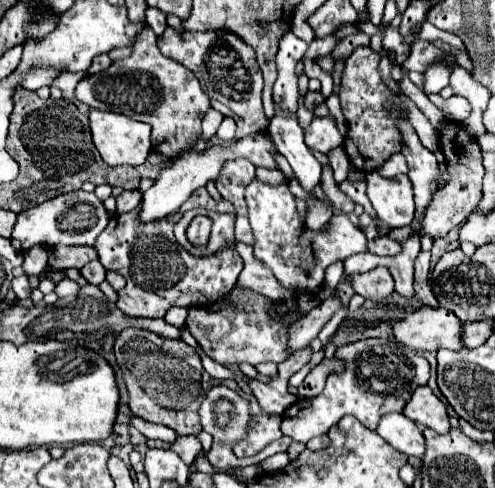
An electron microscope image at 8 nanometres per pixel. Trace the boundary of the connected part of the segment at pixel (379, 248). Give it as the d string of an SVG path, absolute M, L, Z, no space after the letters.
M377 238L377 240L373 240L373 242L369 242L367 244L369 248L369 252L373 252L373 254L389 254L389 256L395 256L401 248L399 248L399 244L397 242L393 242L391 238Z

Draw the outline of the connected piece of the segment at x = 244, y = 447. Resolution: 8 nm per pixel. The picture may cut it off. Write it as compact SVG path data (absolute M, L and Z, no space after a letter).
M227 380L225 384L227 384L231 390L239 392L243 398L249 400L249 412L251 412L251 416L254 415L253 422L248 429L248 436L243 438L243 442L235 442L235 444L233 444L235 456L239 456L239 458L241 458L241 456L253 456L253 454L257 454L259 450L263 450L267 442L273 442L273 440L277 440L277 438L283 436L283 434L281 434L281 428L279 428L281 416L277 416L277 414L273 414L273 416L261 414L261 408L257 406L257 400L255 400L251 394L245 394L245 392L237 386L237 382Z

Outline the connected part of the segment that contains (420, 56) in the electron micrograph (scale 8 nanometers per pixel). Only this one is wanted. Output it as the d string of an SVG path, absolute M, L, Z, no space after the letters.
M413 40L413 46L411 46L411 54L407 56L407 60L401 64L405 70L409 72L423 72L429 64L433 64L437 58L441 56L447 56L443 54L439 48L435 48L431 42L427 40Z

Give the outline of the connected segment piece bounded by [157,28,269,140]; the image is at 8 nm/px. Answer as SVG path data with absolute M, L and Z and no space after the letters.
M167 28L165 34L157 40L157 46L167 58L177 60L197 76L203 92L209 96L211 106L217 112L235 120L237 124L235 140L241 140L249 134L267 128L269 120L265 118L261 106L261 90L263 90L261 70L257 70L253 50L249 50L249 46L245 46L245 42L241 42L235 34L223 30L211 30L211 32L185 30L183 34L177 34L173 28Z

